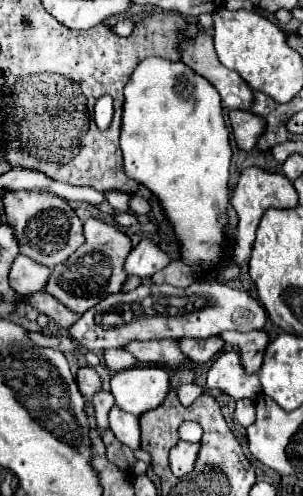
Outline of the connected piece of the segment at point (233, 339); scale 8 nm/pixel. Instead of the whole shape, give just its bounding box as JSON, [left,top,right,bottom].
[219,329,269,373]

